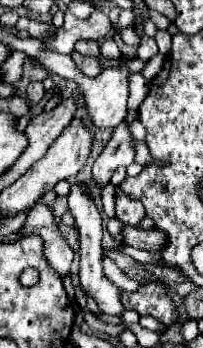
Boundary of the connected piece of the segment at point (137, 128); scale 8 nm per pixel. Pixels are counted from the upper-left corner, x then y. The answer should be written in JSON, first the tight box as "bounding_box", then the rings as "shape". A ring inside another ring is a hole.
{"bounding_box":[125,110,145,140],"shape":[[[129,110],[125,122],[129,122],[129,130],[131,130],[131,136],[133,136],[135,140],[143,140],[143,138],[145,138],[145,128],[143,128],[143,124],[139,122],[135,110]]]}

